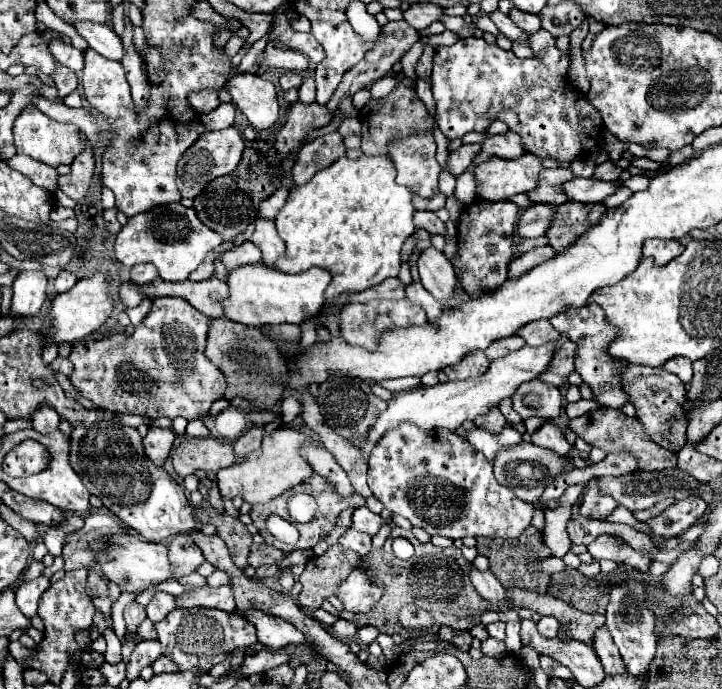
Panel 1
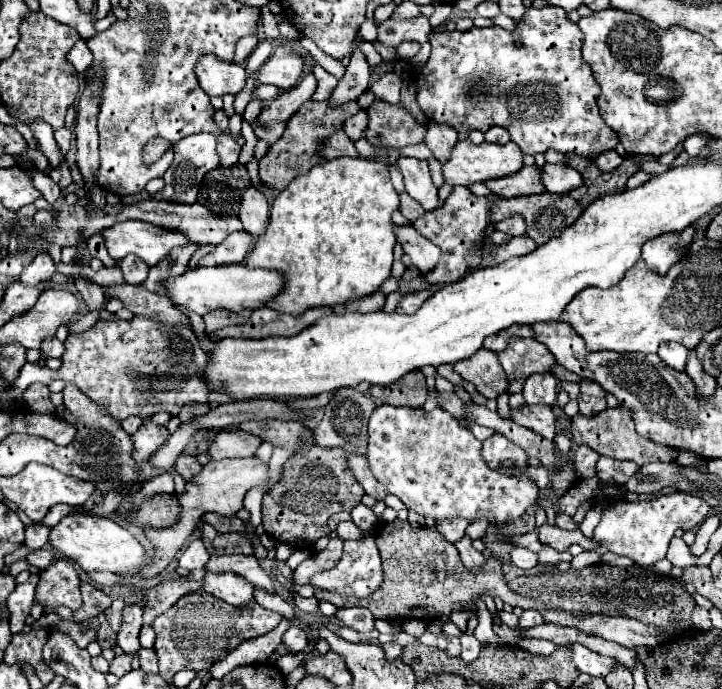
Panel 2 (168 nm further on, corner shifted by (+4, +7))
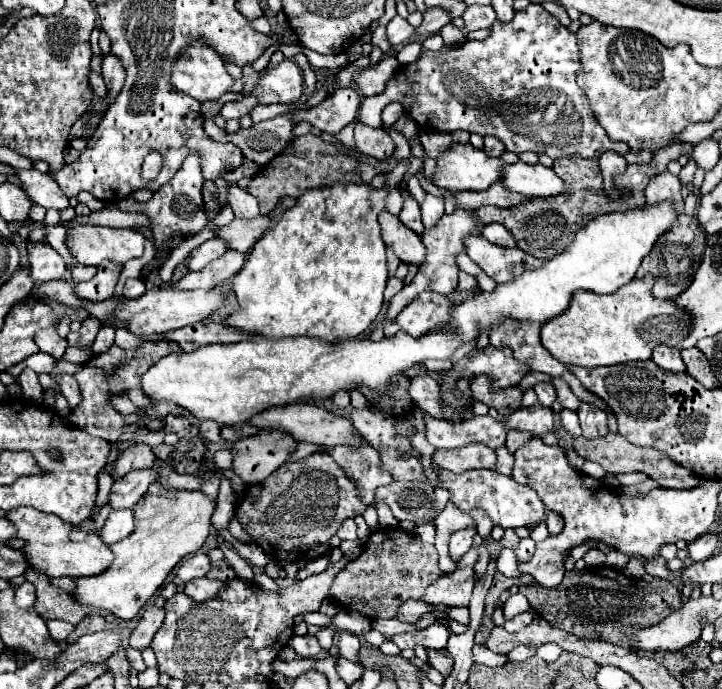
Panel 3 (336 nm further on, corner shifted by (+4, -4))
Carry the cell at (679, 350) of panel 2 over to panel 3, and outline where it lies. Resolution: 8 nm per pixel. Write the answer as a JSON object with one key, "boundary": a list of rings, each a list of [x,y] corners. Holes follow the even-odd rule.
{"boundary":[[[657,346],[653,350],[653,362],[669,372],[685,372],[685,364],[681,360],[681,354],[677,348],[669,348],[669,346]]]}

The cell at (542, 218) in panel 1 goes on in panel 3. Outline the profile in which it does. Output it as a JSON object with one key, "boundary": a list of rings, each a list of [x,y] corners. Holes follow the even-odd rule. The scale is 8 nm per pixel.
{"boundary":[[[487,224],[483,226],[483,236],[491,242],[491,244],[499,244],[505,248],[515,248],[515,240],[511,236],[511,232],[507,232],[507,228],[503,228],[501,224]]]}

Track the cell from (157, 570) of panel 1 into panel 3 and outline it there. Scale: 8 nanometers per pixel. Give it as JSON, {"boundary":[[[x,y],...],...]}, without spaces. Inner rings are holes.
{"boundary":[[[15,508],[15,510],[7,512],[7,518],[15,524],[17,538],[23,538],[25,542],[29,542],[25,546],[29,564],[39,568],[41,572],[45,572],[49,578],[99,576],[101,572],[105,572],[105,568],[111,566],[113,552],[111,552],[109,544],[105,544],[101,540],[101,536],[93,530],[67,524],[67,522],[59,520],[59,516],[43,514],[35,508]]]}

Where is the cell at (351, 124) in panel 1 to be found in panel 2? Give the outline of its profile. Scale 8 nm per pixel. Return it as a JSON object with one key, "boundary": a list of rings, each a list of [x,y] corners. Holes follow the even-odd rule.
{"boundary":[[[359,111],[357,115],[353,115],[351,119],[347,119],[347,121],[345,121],[343,131],[349,135],[349,139],[351,139],[351,141],[357,141],[357,139],[363,139],[363,137],[365,137],[367,123],[369,123],[367,113],[365,113],[365,111]]]}

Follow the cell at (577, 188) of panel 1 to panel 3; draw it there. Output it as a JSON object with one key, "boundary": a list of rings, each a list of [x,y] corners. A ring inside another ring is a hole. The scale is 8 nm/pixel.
{"boundary":[[[507,164],[501,182],[507,190],[533,198],[551,198],[563,192],[563,180],[551,168],[545,168],[541,164]]]}

